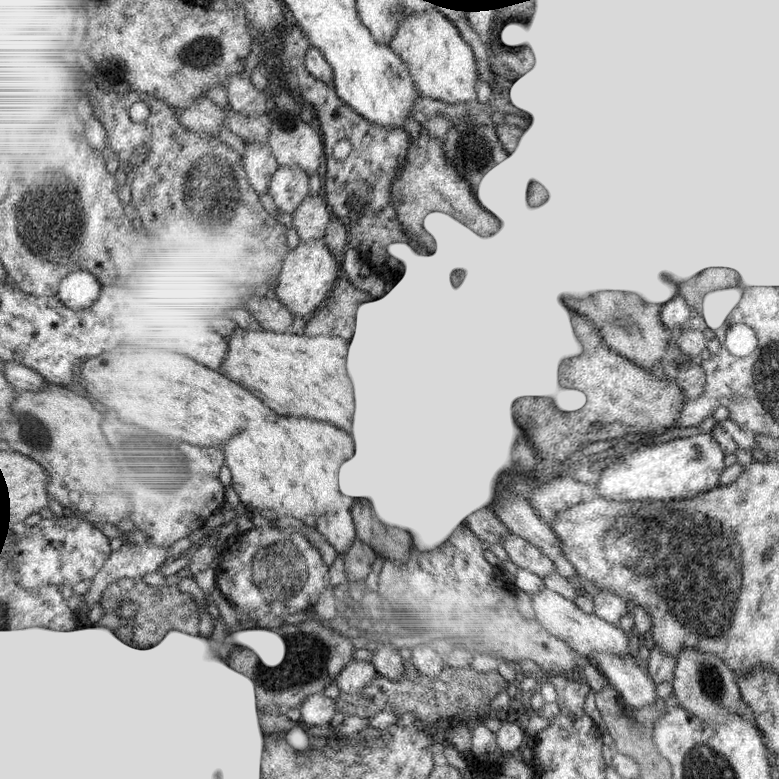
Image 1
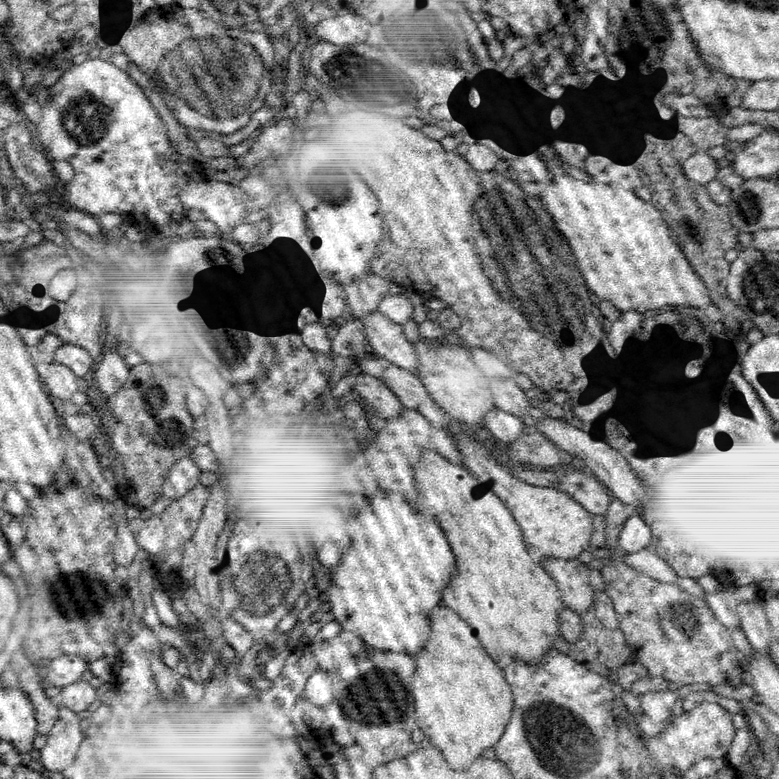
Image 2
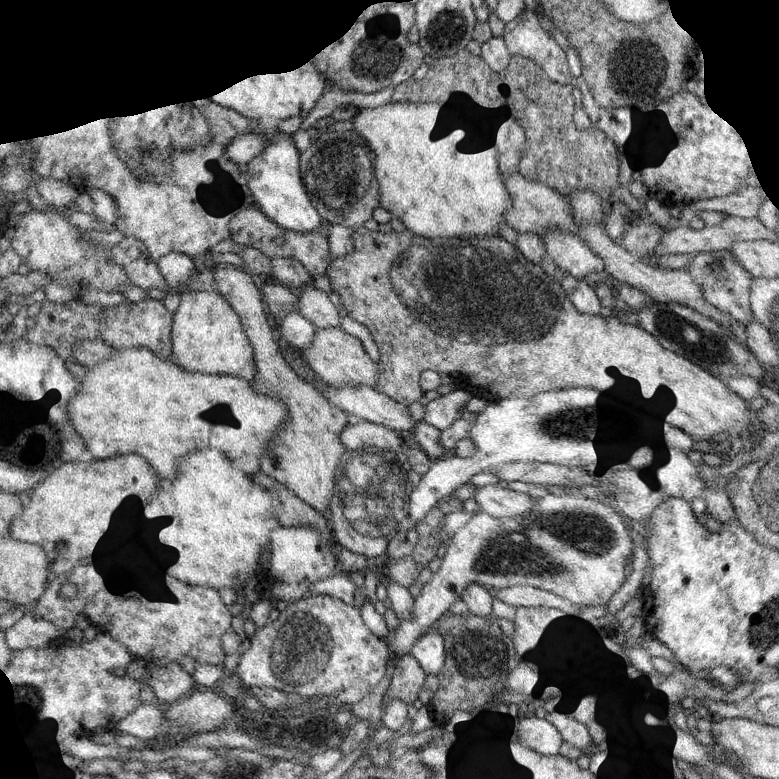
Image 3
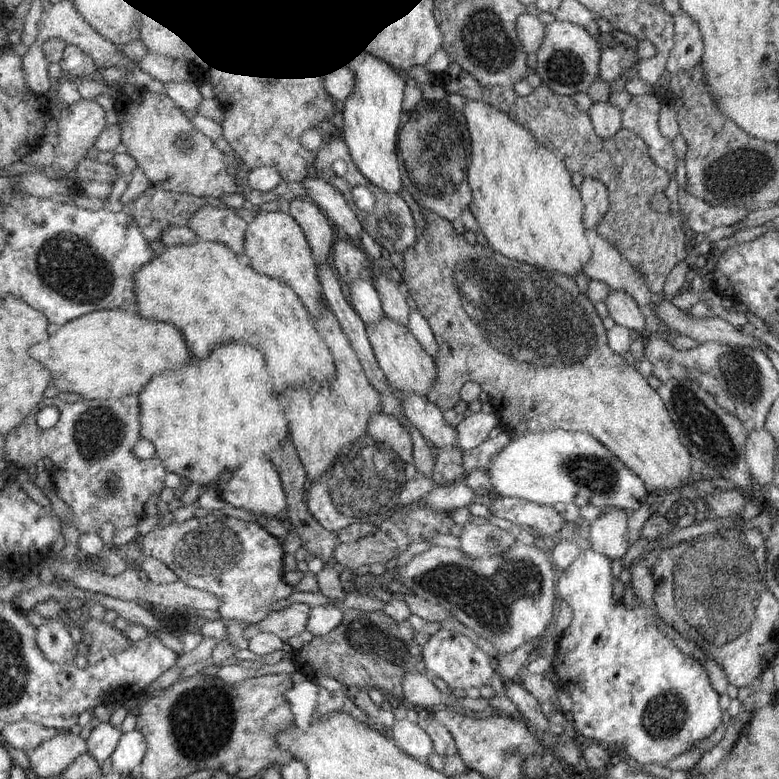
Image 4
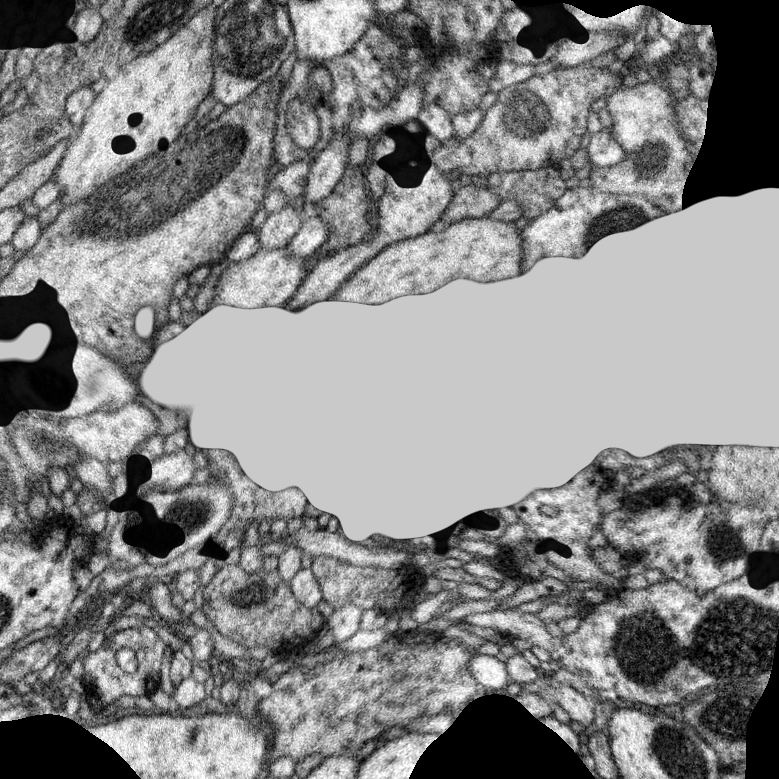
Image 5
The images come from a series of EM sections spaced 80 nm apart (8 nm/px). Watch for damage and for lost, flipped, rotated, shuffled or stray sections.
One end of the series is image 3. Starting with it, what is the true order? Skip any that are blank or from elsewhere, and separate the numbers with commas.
3, 4, 2, 5, 1

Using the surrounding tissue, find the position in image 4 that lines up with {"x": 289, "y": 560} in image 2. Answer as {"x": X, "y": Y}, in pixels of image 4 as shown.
{"x": 234, "y": 529}

